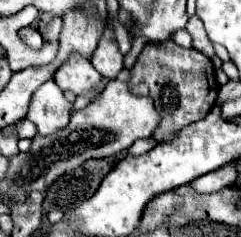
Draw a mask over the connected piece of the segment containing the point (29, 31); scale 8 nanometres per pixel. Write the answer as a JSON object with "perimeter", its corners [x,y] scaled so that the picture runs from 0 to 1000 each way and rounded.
{"perimeter":[[[141,105],[91,114],[91,122],[83,122],[83,165],[91,165],[100,181],[116,181],[124,198],[141,198],[141,207],[166,207],[166,198],[183,190],[183,173],[174,173],[174,156],[166,156],[166,139],[158,139],[158,122],[149,122]]]}

